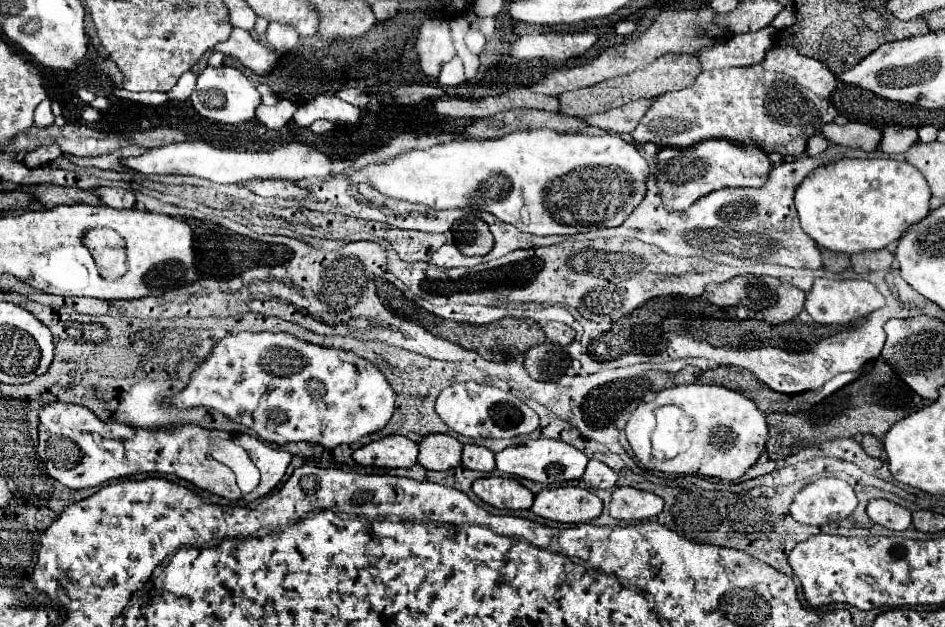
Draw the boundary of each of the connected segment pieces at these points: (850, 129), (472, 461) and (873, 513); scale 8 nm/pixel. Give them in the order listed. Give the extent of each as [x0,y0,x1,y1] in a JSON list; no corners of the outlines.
[[821,121,883,151],[463,445,495,473],[865,499,911,531]]

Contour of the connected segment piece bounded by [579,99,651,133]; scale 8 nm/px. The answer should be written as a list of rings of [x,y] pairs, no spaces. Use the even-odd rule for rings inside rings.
[[[639,99],[639,101],[627,103],[625,107],[611,109],[607,113],[595,113],[595,115],[587,115],[587,117],[579,117],[579,119],[583,119],[591,127],[599,127],[605,131],[631,133],[637,127],[637,123],[641,121],[641,117],[647,113],[649,105],[651,105],[651,99]]]

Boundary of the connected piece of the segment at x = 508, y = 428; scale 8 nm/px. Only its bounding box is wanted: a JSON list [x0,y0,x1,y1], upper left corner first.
[435,383,539,437]

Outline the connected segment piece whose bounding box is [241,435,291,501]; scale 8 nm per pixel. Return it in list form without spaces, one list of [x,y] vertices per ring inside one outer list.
[[[241,435],[241,447],[251,449],[251,459],[257,459],[257,469],[261,471],[259,487],[245,497],[245,501],[255,501],[277,487],[277,483],[287,471],[287,465],[291,463],[291,453],[283,449],[273,449],[251,435]]]

